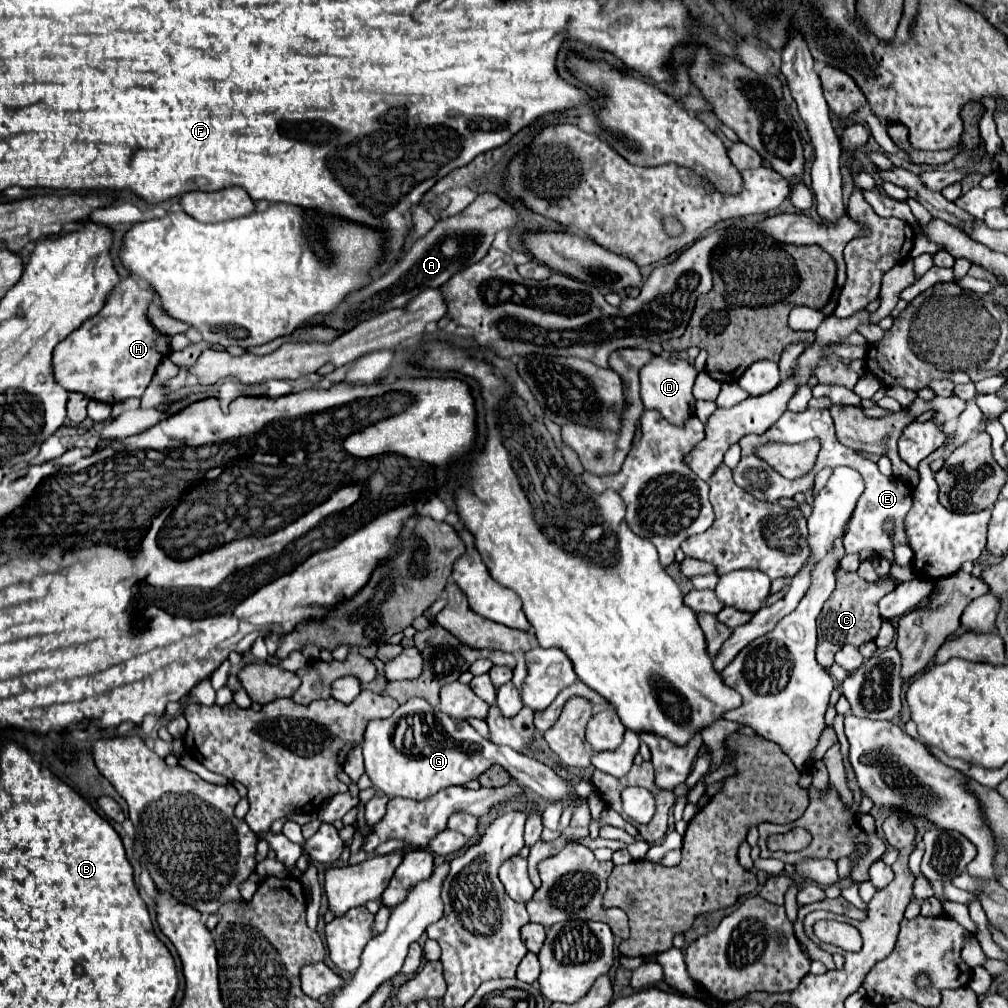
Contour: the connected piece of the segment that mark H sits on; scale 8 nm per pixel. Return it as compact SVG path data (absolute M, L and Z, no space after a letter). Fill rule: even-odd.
M129 276L127 280L121 280L105 300L105 306L79 330L69 334L53 352L53 370L55 380L69 392L81 392L93 400L115 404L127 398L141 398L145 388L149 386L157 364L169 354L167 336L159 334L149 322L147 322L147 306L155 300L155 292L151 288L139 288L137 280Z

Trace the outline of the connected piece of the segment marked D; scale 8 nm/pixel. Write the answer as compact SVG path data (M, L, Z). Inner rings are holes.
M653 356L647 362L647 366L643 366L639 370L643 406L659 410L663 414L663 418L671 420L673 424L683 424L687 420L687 414L693 414L693 410L695 410L695 398L691 394L695 376L697 376L697 370L689 362L685 362L685 360L671 362L671 360Z

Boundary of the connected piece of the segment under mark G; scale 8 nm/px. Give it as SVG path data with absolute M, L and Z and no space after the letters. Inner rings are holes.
M421 698L407 700L395 710L393 716L385 720L371 720L367 724L361 746L365 756L365 772L369 774L373 786L385 792L389 798L401 796L411 800L423 800L429 798L431 794L437 794L443 788L463 786L471 780L477 780L479 774L483 774L493 764L501 764L519 784L527 786L529 790L537 792L549 802L567 800L575 786L575 780L563 780L549 766L529 756L523 756L521 752L515 752L507 746L497 746L487 738L479 736L469 722L441 714L431 706L425 708L425 702ZM423 722L427 724L425 734L423 734ZM401 724L405 724L405 730L403 736L397 736Z

